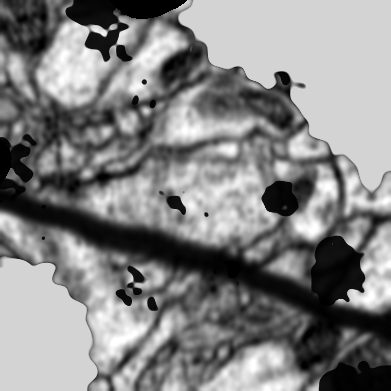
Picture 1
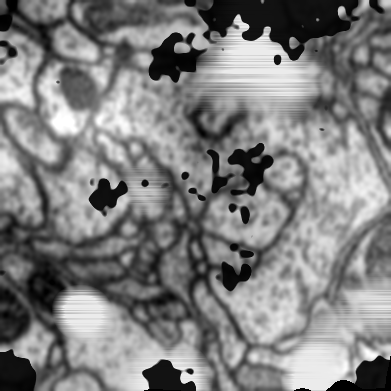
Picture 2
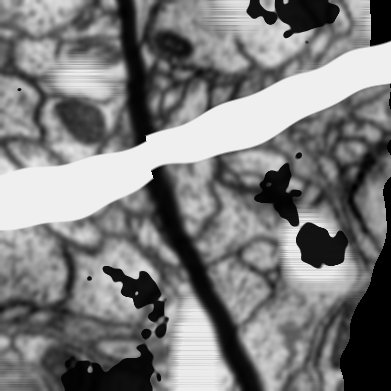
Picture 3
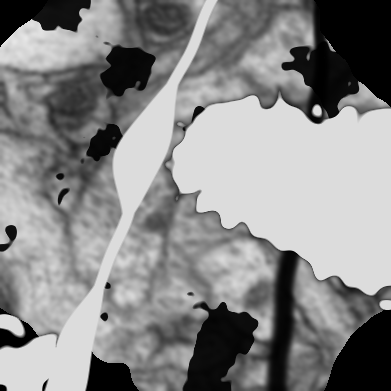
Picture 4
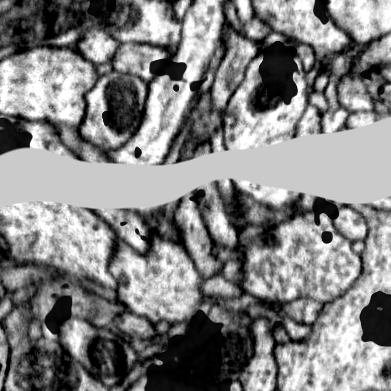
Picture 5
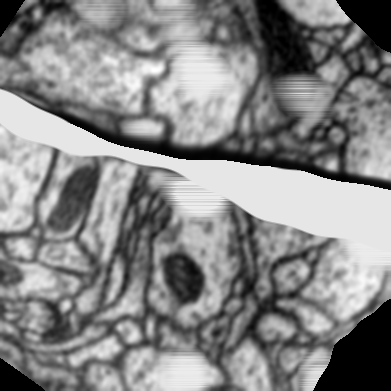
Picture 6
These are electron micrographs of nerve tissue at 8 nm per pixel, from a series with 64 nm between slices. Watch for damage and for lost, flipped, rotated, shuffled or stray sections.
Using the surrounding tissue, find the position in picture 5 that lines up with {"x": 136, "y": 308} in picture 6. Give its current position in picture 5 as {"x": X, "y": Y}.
{"x": 246, "y": 47}

